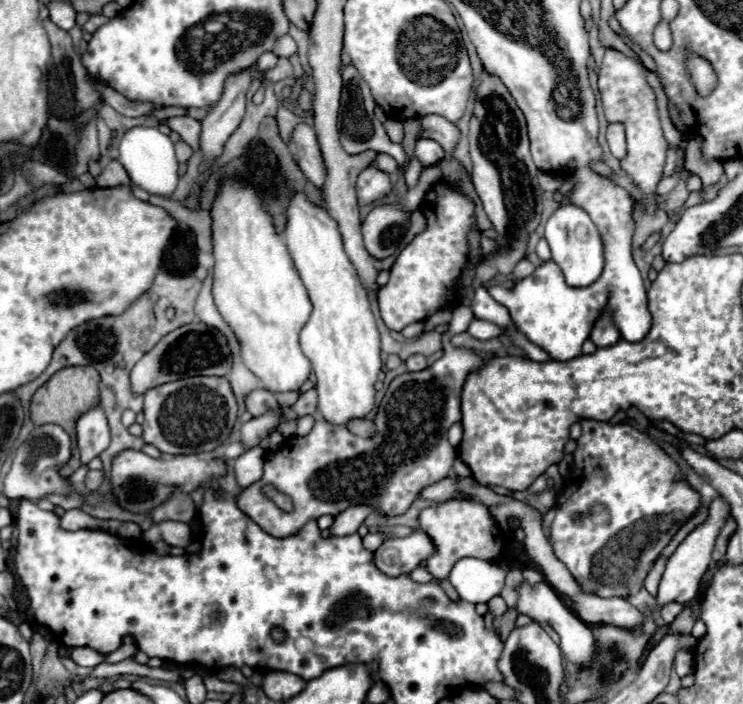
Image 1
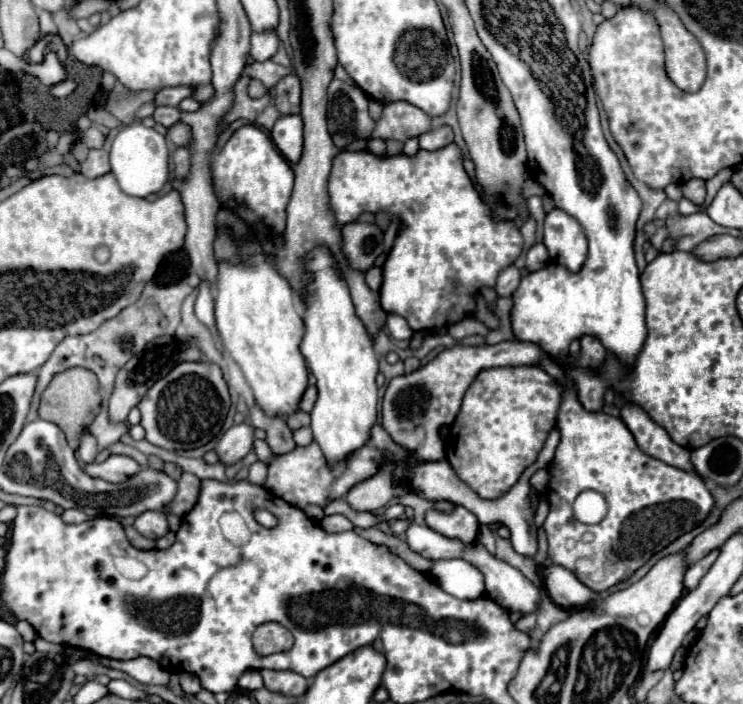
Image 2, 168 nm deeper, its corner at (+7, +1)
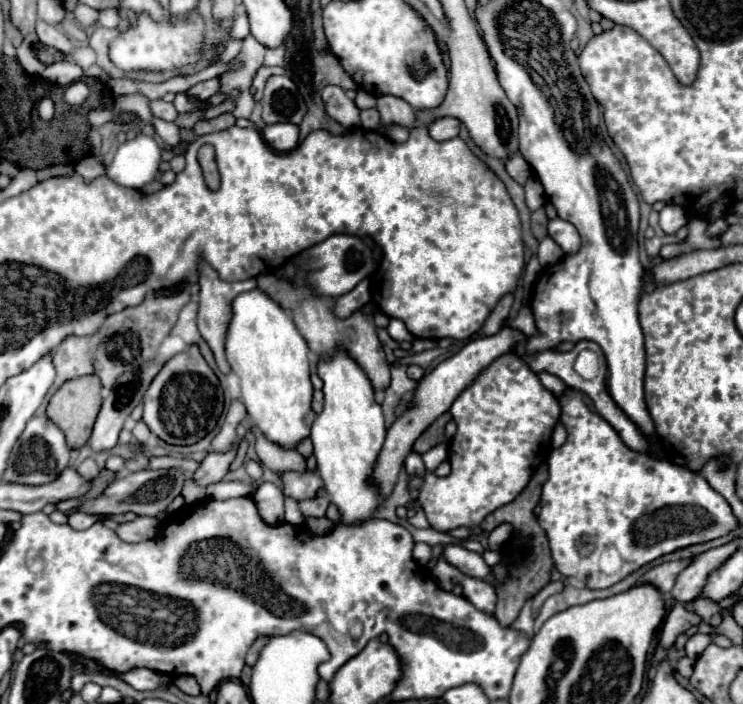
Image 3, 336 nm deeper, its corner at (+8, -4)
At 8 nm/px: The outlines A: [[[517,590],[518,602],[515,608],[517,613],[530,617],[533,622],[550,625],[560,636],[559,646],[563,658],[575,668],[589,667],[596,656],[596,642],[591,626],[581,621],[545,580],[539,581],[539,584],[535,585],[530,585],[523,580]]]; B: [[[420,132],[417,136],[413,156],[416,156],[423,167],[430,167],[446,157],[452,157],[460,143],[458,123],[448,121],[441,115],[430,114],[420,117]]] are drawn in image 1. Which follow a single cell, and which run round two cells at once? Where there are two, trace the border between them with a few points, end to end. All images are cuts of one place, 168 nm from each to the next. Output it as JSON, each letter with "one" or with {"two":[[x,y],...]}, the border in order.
{"A":"one","B":{"two":[[417,138],[431,138],[444,151]]}}

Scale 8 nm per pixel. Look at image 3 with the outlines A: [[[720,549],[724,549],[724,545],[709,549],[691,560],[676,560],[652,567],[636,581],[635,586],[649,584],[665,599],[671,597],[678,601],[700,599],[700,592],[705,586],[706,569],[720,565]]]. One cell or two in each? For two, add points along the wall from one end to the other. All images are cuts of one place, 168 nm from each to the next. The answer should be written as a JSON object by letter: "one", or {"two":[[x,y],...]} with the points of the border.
{"A":{"two":[[689,560],[675,576],[670,592],[672,596]]}}

